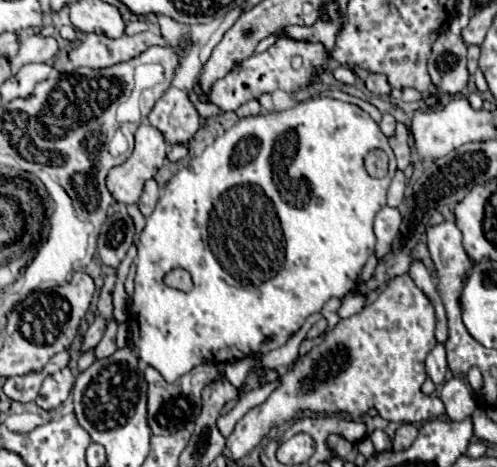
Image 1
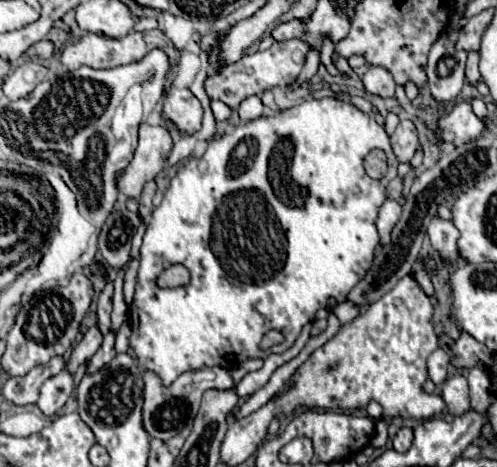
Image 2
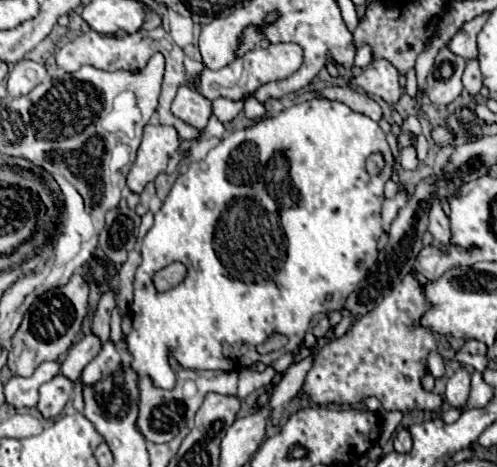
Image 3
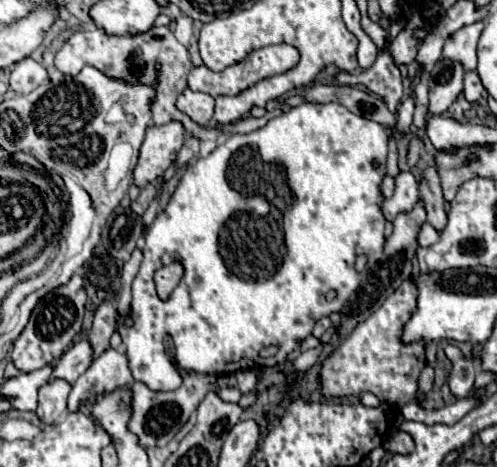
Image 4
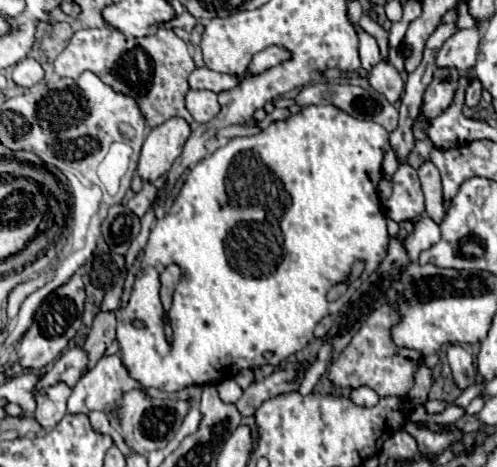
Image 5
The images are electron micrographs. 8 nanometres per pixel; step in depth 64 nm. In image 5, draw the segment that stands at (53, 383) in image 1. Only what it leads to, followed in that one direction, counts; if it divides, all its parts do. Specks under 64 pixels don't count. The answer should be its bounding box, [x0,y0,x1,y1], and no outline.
[34,384,72,430]

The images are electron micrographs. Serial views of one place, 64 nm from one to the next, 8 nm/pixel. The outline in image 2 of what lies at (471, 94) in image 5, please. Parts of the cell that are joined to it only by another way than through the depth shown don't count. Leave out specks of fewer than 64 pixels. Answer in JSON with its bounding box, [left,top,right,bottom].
[466,52,480,86]

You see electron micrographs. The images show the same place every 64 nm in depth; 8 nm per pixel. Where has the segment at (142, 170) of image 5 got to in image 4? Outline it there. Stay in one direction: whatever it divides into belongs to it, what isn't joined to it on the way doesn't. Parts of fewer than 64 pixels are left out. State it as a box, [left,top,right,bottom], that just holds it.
[134,122,184,188]

